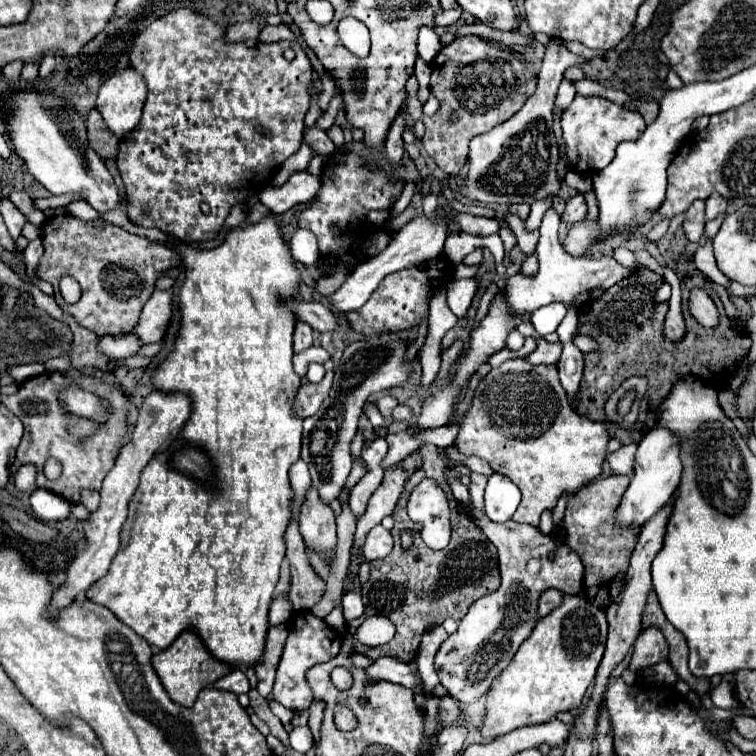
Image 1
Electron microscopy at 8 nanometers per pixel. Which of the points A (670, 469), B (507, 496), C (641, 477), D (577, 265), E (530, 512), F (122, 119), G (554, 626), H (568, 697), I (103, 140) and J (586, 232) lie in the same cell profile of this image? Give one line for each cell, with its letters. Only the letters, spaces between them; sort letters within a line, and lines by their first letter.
A C
B
D
E
F
G H
I
J

